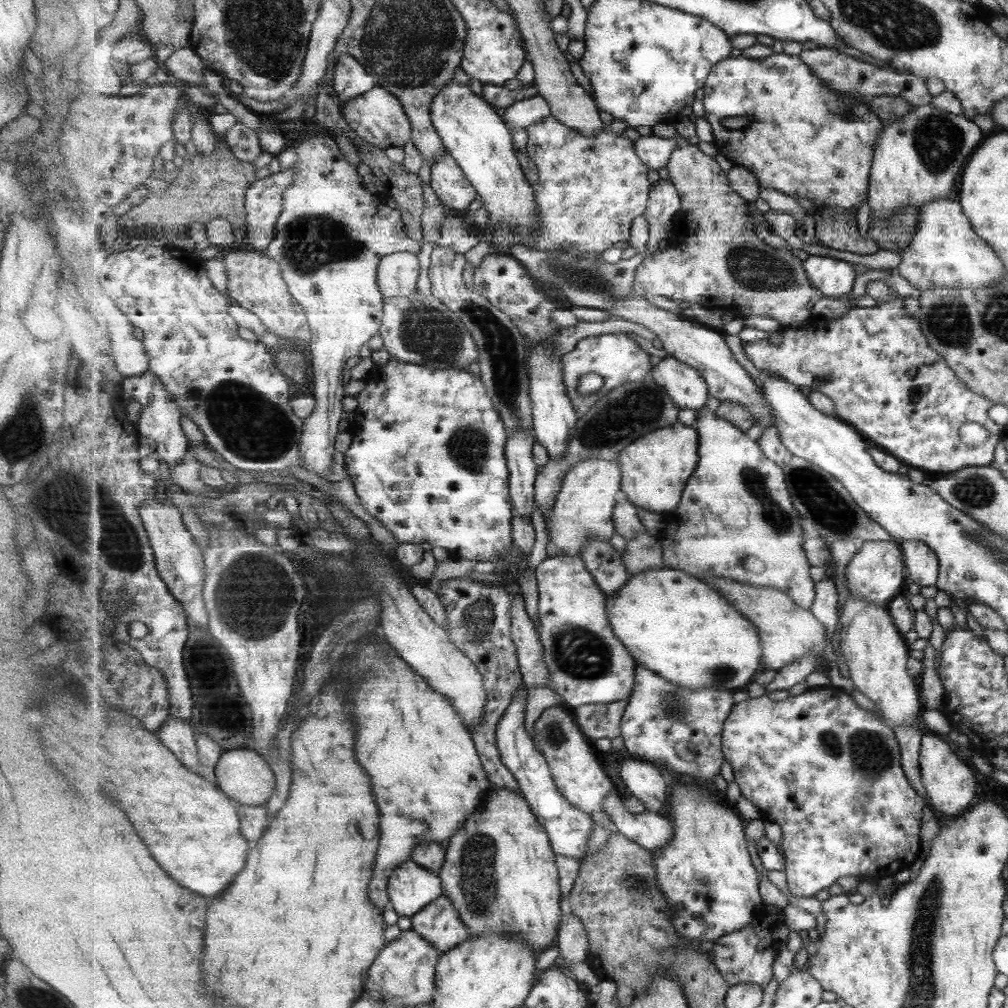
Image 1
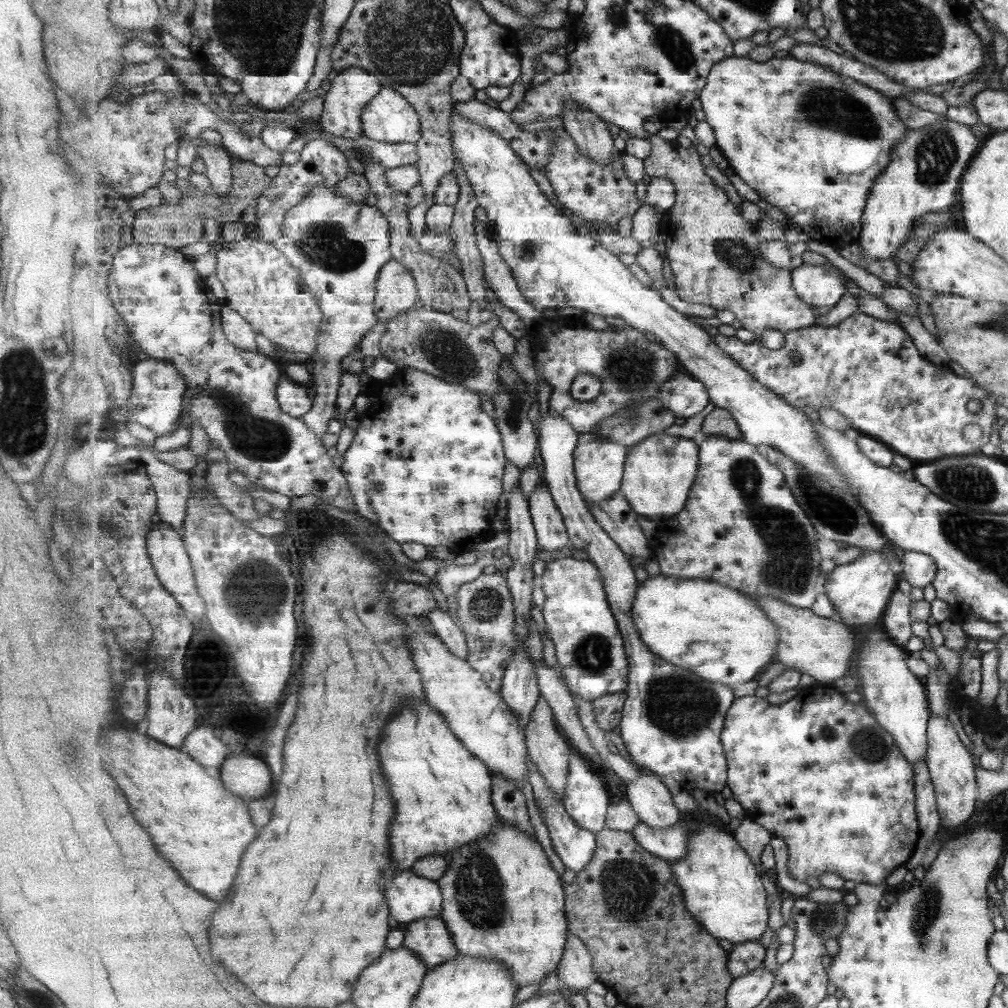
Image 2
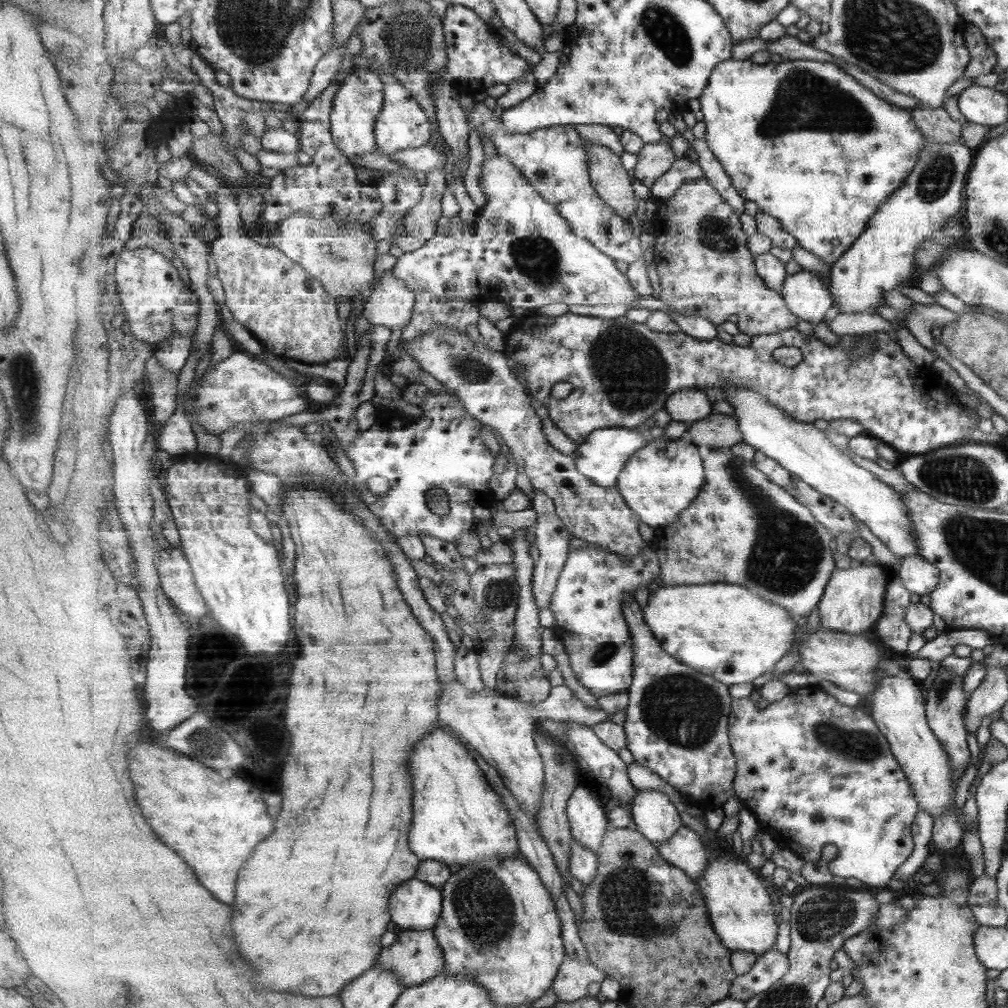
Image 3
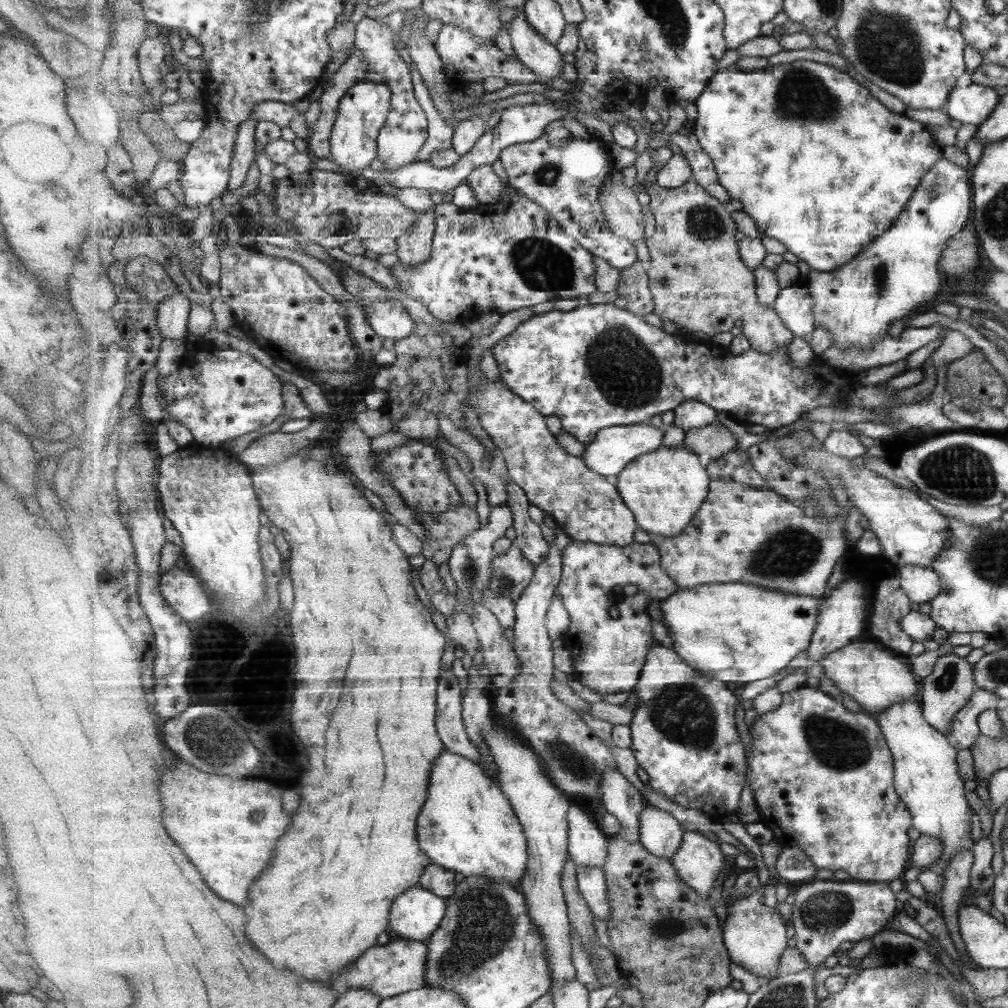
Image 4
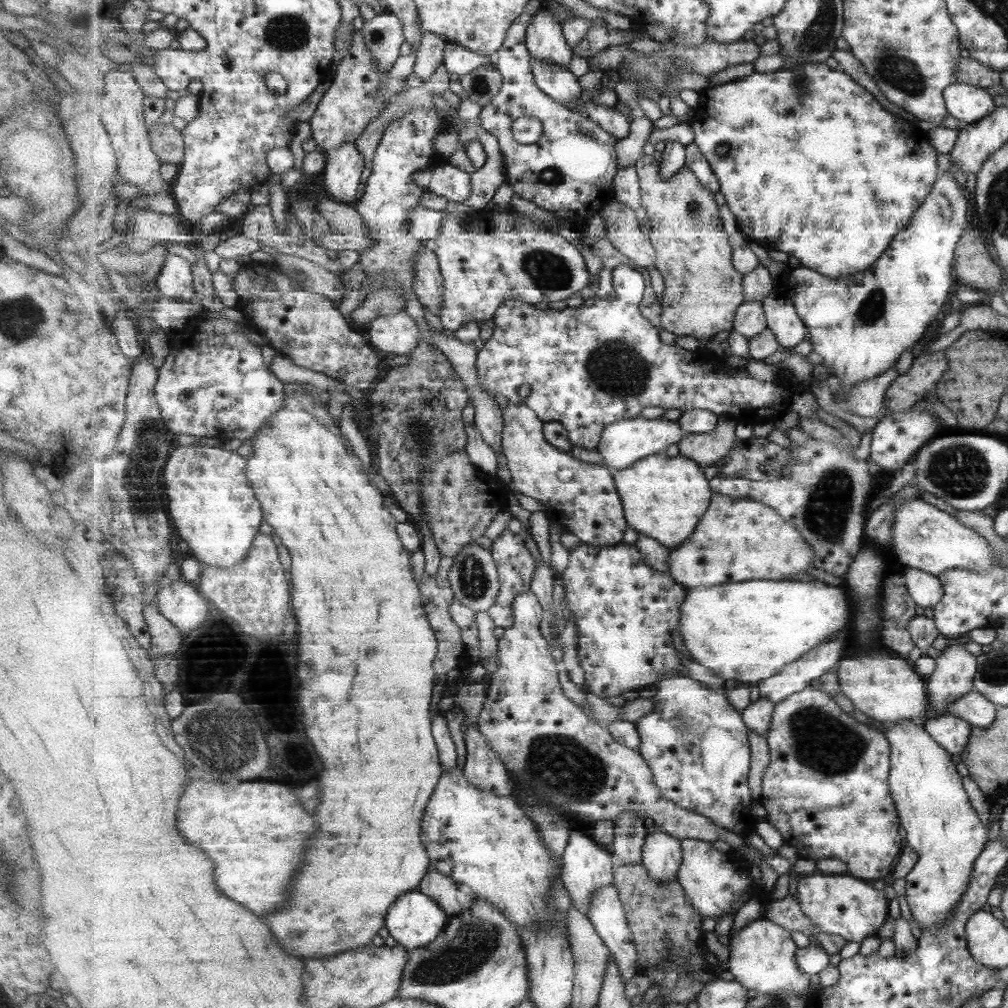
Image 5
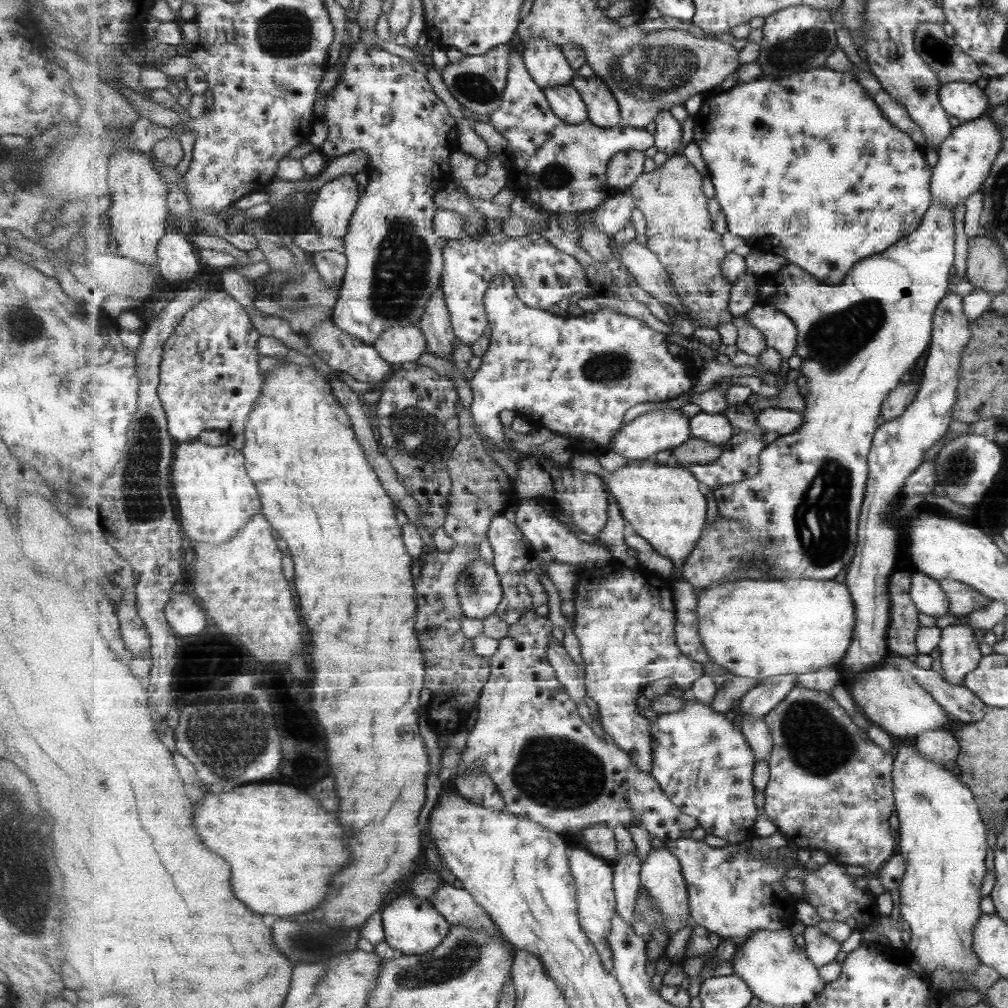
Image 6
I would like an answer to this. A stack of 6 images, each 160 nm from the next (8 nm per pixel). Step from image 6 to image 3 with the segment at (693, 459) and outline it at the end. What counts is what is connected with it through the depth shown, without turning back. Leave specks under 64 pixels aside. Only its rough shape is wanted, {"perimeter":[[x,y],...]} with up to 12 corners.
{"perimeter":[[713,413],[690,424],[688,439],[712,450],[744,441],[740,422]]}

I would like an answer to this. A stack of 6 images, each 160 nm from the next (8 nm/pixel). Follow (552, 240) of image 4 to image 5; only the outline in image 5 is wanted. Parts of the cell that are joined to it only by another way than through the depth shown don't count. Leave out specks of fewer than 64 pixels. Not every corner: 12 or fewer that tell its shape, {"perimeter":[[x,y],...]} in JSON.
{"perimeter":[[517,211],[431,241],[443,327],[594,284],[580,248]]}

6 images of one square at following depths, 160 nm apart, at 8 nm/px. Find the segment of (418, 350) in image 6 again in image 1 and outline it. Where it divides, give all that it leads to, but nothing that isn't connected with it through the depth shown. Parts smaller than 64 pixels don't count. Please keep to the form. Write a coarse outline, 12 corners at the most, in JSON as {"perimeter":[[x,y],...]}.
{"perimeter":[[417,253],[384,256],[378,281],[384,298],[417,292]]}

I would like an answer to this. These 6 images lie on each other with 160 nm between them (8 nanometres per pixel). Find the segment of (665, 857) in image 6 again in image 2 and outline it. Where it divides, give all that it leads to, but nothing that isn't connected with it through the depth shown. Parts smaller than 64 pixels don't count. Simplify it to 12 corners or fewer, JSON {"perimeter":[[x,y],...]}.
{"perimeter":[[659,775],[627,784],[640,822],[659,831],[679,825],[681,810]]}

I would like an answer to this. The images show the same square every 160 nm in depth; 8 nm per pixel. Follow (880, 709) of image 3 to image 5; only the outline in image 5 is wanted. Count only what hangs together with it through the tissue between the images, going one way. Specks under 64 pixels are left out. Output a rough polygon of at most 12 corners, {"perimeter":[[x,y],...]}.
{"perimeter":[[889,725],[920,930],[952,916],[985,828],[947,749]]}

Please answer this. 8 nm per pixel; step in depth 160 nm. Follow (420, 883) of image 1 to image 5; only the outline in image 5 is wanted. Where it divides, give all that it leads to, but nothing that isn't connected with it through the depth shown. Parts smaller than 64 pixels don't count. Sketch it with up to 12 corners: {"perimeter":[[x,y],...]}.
{"perimeter":[[427,893],[402,895],[386,916],[410,951],[439,938],[448,913]]}

